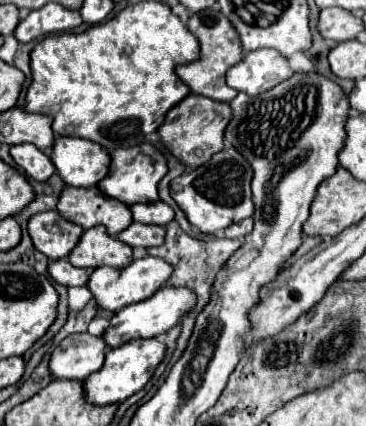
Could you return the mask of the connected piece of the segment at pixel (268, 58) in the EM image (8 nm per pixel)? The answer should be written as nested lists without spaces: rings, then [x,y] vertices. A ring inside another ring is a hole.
[[[260,48],[246,52],[244,58],[226,72],[226,82],[238,92],[256,96],[274,88],[292,74],[294,70],[278,50]]]

